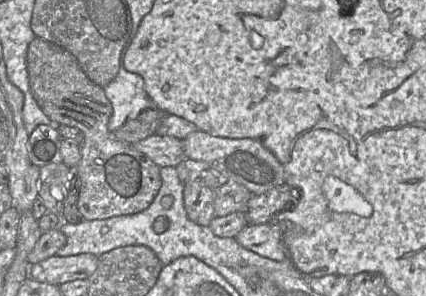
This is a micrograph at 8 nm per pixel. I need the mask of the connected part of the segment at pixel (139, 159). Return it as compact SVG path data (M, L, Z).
M37 36L28 45L26 61L27 61L29 86L30 86L32 95L35 98L41 110L44 112L44 114L56 125L65 125L69 127L78 128L84 135L84 141L80 146L81 159L79 164L76 167L76 174L79 178L79 196L78 196L77 206L83 218L85 220L101 220L101 219L108 219L115 216L132 215L147 209L151 205L155 197L157 196L159 189L161 187L160 167L157 164L155 164L145 154L135 150L132 147L132 144L127 144L125 142L122 142L116 139L113 133L111 133L108 130L108 121L112 115L112 105L109 102L109 100L106 98L103 88L93 83L85 75L85 73L80 68L77 60L74 58L74 56L70 52Z

